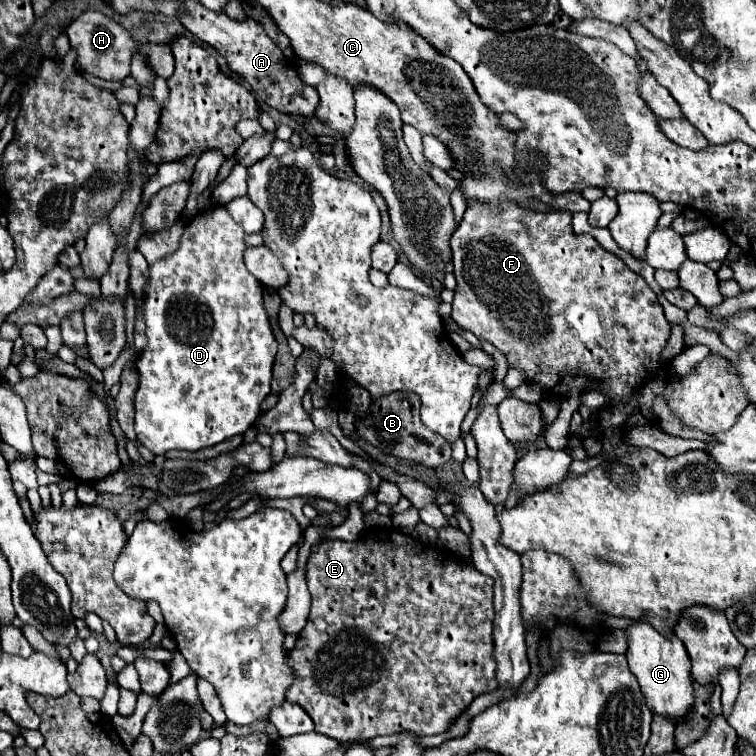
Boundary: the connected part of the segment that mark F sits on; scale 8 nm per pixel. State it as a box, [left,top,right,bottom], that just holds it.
[451,199,747,435]

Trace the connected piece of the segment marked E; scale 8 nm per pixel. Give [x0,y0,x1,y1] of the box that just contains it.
[287,533,497,743]

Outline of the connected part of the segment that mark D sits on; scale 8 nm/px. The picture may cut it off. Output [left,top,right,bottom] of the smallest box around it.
[135,207,277,455]

